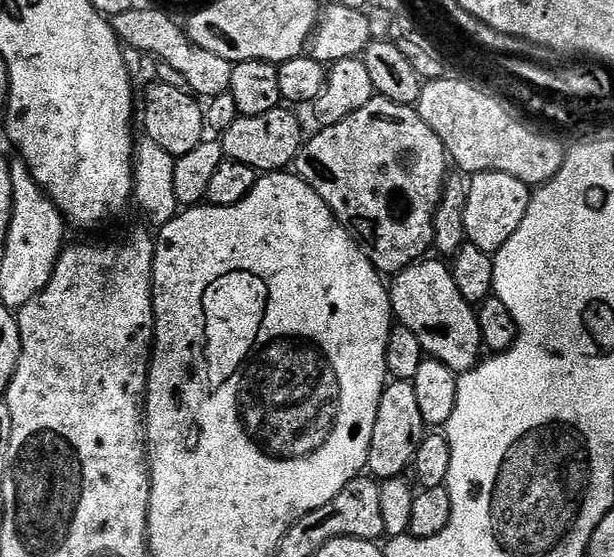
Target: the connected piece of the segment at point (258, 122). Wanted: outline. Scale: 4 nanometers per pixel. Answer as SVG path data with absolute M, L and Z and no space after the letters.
M280 106L265 114L240 116L222 133L221 143L226 159L245 162L245 166L254 168L256 173L282 172L294 161L299 149L305 143L303 128L299 120L290 112L292 109Z

